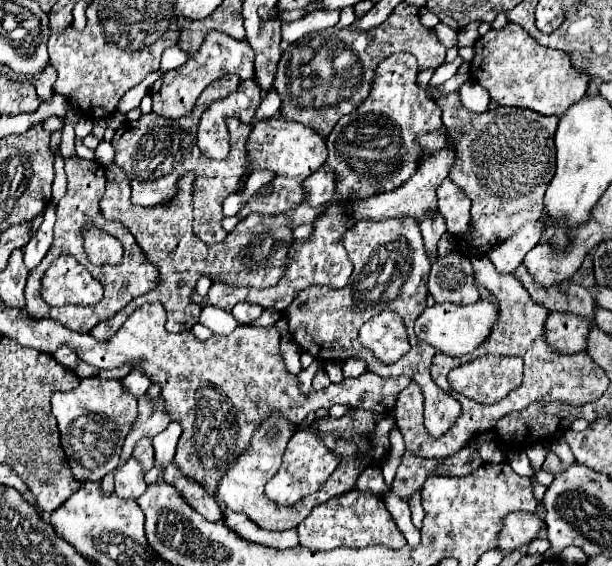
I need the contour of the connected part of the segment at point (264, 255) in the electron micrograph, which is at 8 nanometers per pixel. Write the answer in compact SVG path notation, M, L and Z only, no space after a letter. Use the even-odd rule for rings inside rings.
M105 166L105 176L107 176L107 190L99 202L99 210L107 220L121 222L123 226L129 228L129 232L135 236L137 244L143 248L147 258L155 262L159 270L159 286L155 292L143 294L135 300L131 300L117 316L111 320L99 322L97 328L93 328L89 334L95 340L107 342L111 334L115 334L125 320L145 302L161 302L167 310L167 332L187 332L191 330L201 314L201 308L189 300L197 280L201 274L209 274L213 282L227 282L231 286L251 286L251 288L269 288L275 286L275 282L283 276L283 262L287 256L287 250L293 242L293 228L305 222L313 222L319 216L319 210L323 208L313 208L307 202L301 202L297 208L287 210L283 214L273 214L273 216L263 216L263 214L249 214L243 222L235 226L235 230L225 238L225 242L219 242L215 246L207 246L201 242L193 228L191 228L191 216L193 216L193 202L191 202L191 192L193 192L193 182L195 174L189 172L185 174L177 184L177 194L165 202L157 204L151 210L149 208L139 208L129 202L129 194L123 191L131 191L129 179L126 173L117 166Z

